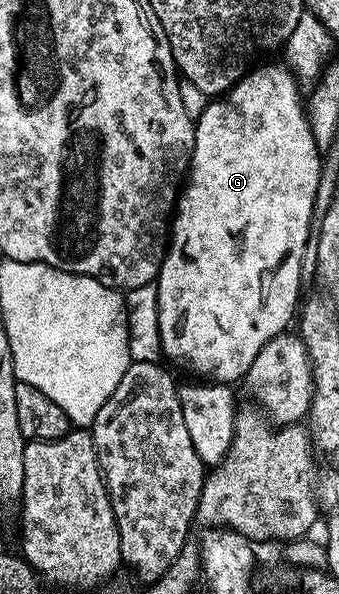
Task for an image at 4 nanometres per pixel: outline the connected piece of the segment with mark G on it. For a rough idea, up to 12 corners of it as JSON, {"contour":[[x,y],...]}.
{"contour":[[289,66],[196,116],[163,356],[237,384],[291,326],[322,155]]}

